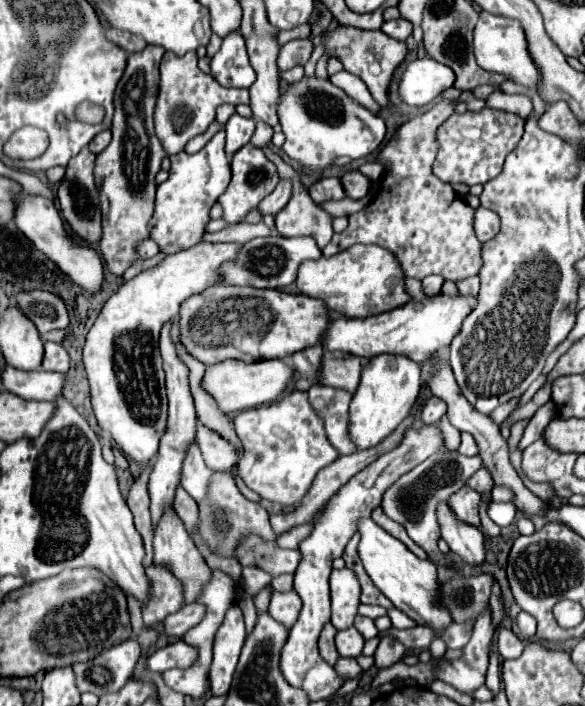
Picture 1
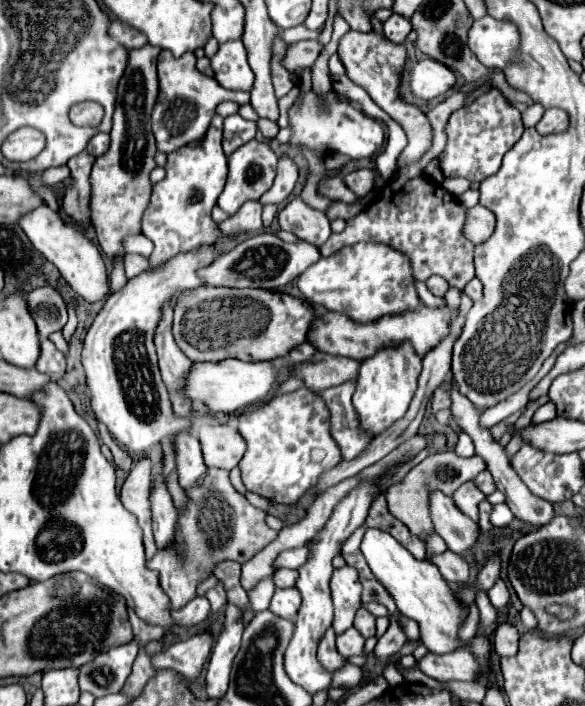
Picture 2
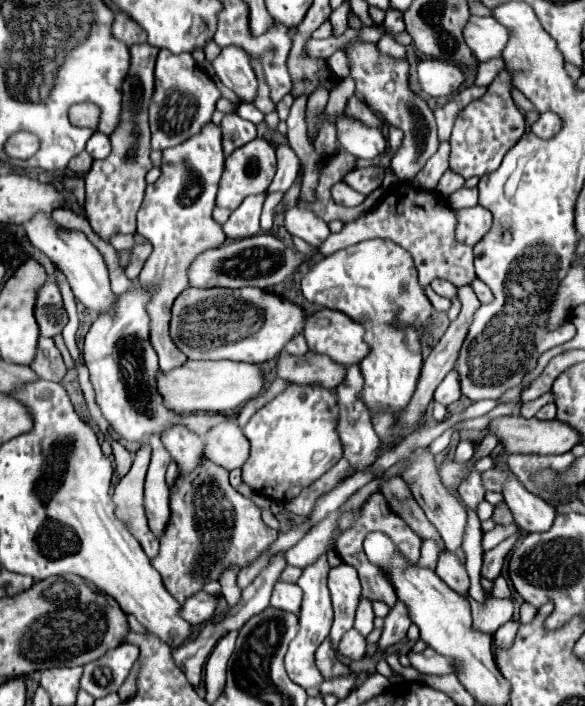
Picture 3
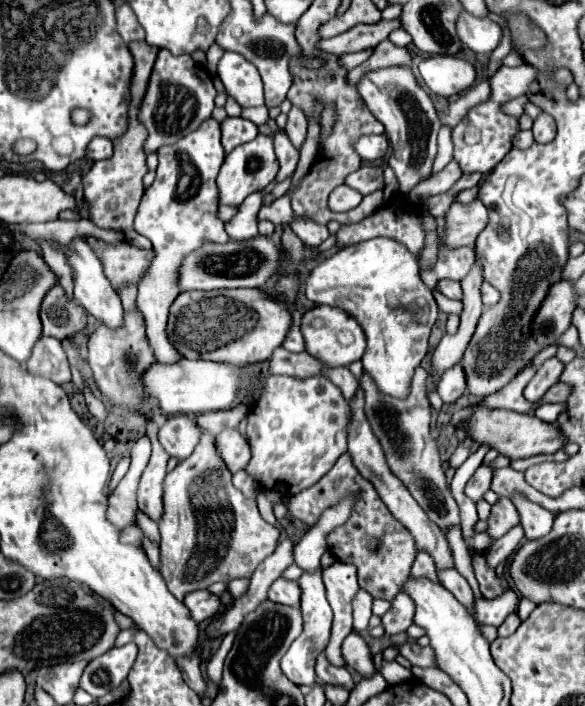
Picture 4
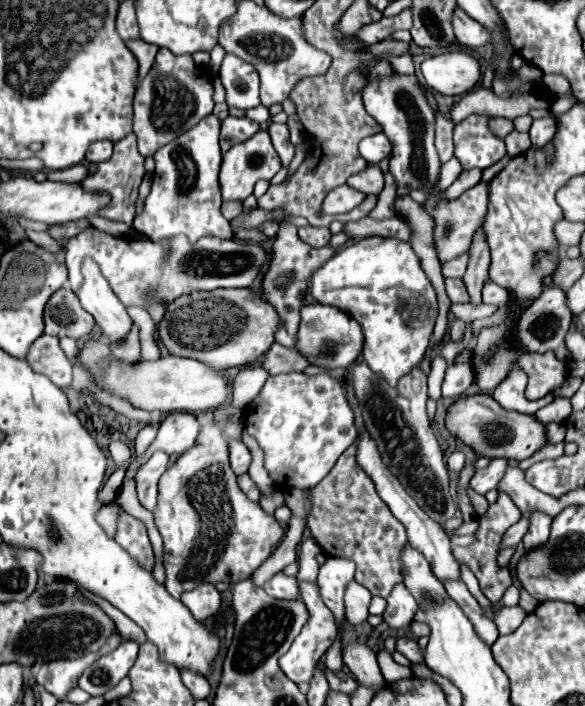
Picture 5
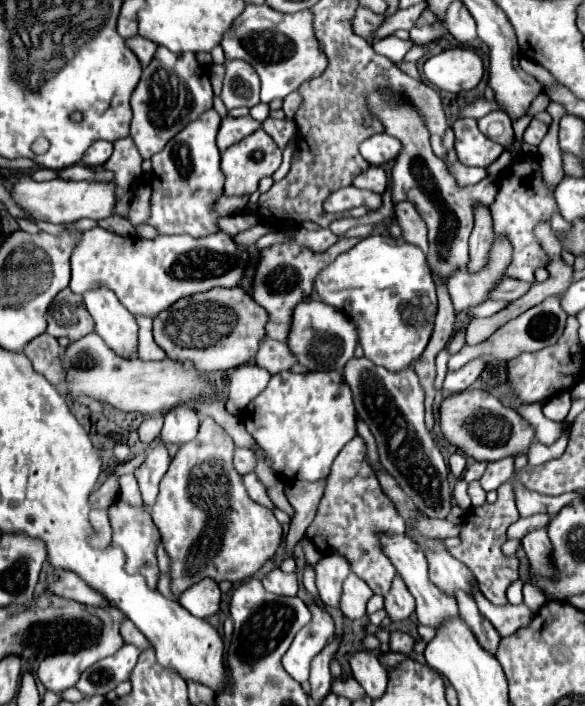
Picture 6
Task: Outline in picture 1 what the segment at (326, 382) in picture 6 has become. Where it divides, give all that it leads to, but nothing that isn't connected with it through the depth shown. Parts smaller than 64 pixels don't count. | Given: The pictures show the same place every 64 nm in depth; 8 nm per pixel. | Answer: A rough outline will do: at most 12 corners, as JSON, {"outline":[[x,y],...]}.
{"outline":[[306,392],[234,418],[238,474],[294,506],[338,458]]}

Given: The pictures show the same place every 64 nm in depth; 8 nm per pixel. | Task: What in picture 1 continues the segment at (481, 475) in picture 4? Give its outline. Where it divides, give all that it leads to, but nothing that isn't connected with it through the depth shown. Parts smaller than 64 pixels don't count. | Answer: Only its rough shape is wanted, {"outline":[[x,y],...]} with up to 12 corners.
{"outline":[[464,486],[448,504],[464,524],[480,526],[480,492]]}

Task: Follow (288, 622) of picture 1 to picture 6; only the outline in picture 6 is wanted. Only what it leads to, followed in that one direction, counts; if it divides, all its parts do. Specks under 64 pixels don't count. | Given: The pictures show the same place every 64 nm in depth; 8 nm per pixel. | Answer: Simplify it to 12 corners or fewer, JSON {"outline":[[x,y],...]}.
{"outline":[[280,568],[264,574],[262,586],[278,596],[298,594],[298,576]]}

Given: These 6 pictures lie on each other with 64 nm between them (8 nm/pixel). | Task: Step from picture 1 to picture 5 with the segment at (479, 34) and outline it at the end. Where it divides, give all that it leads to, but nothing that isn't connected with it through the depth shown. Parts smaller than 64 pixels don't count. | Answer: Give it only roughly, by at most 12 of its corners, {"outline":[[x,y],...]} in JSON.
{"outline":[[460,8],[452,26],[458,42],[472,50],[492,44],[488,28]]}

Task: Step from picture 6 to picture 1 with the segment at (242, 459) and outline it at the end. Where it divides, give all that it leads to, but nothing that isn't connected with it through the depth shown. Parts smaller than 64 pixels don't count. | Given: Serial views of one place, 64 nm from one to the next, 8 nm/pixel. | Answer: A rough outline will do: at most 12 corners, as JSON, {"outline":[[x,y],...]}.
{"outline":[[198,426],[196,446],[212,470],[232,470],[236,450]]}

